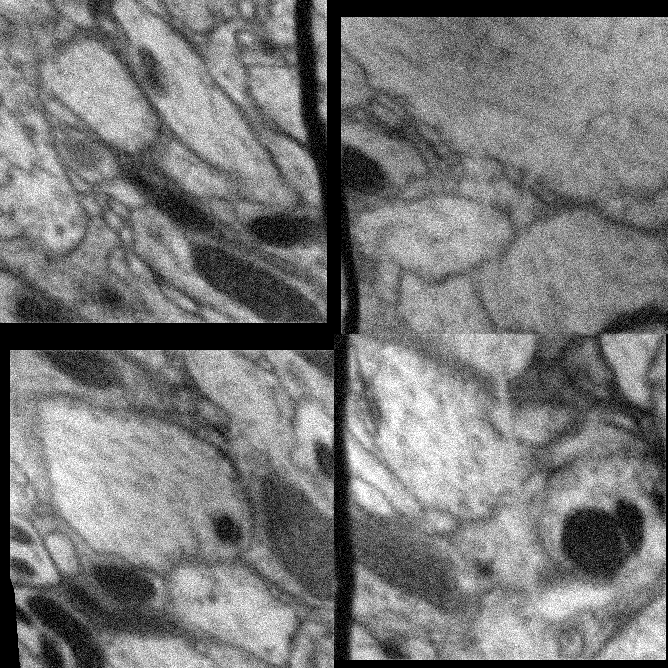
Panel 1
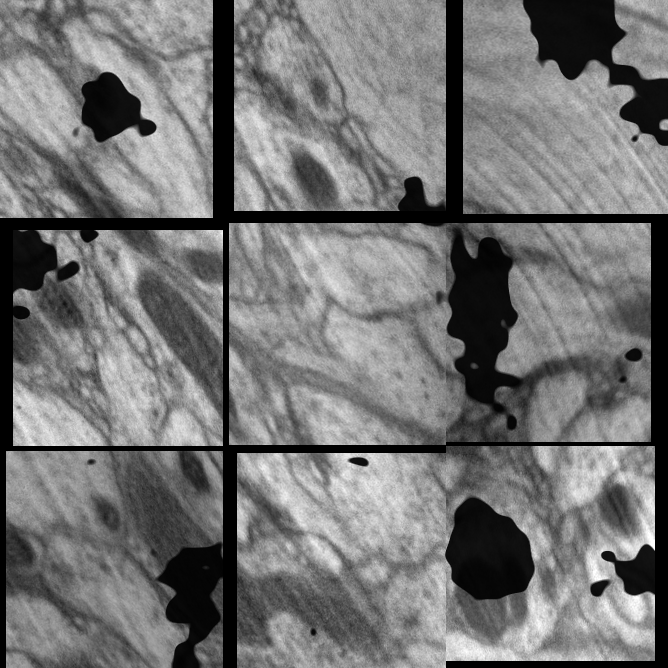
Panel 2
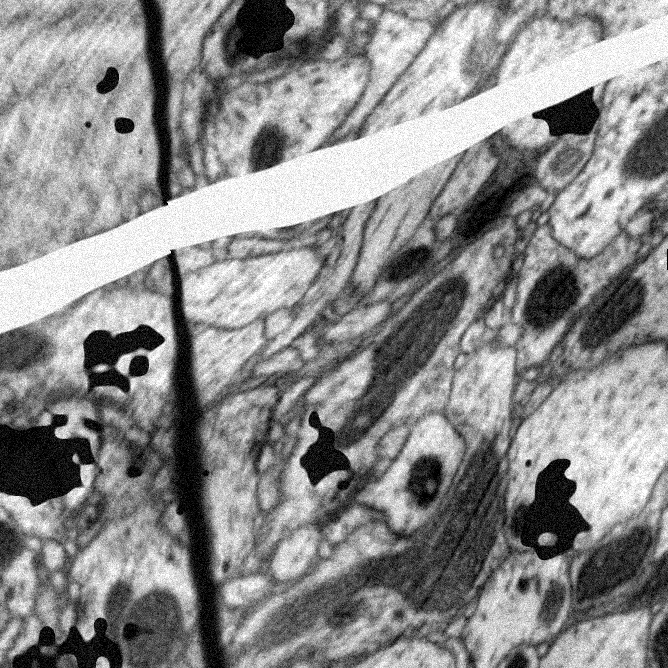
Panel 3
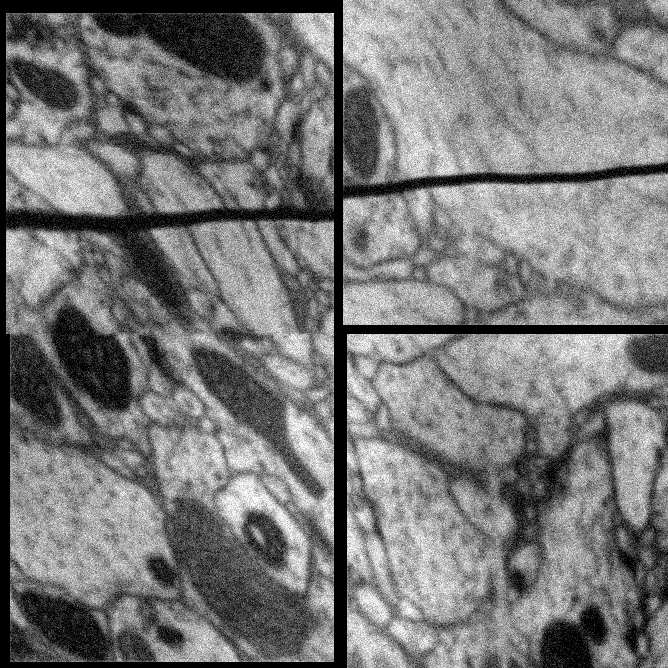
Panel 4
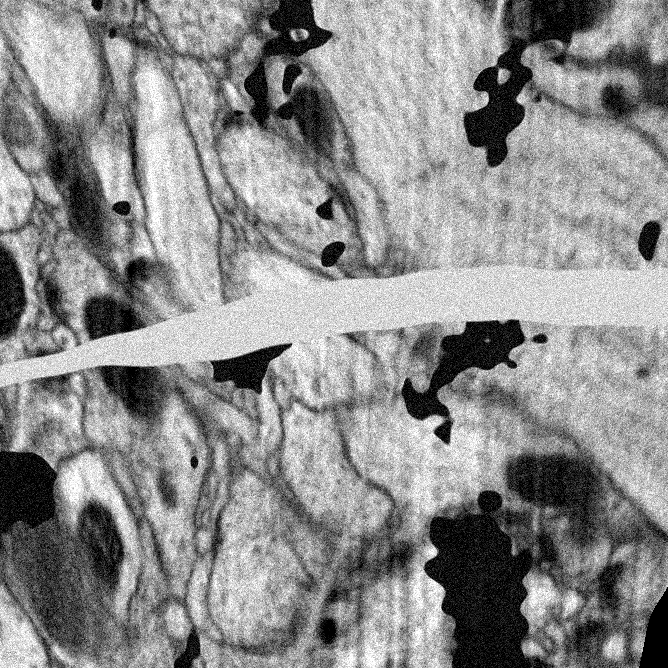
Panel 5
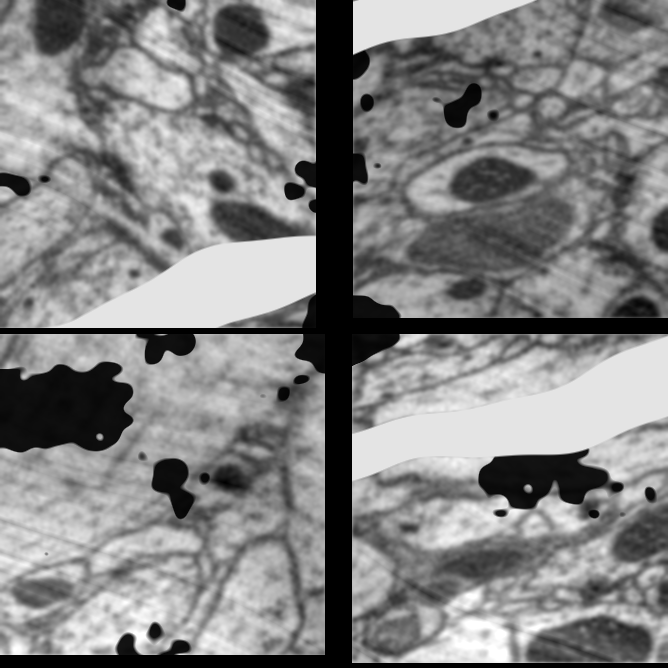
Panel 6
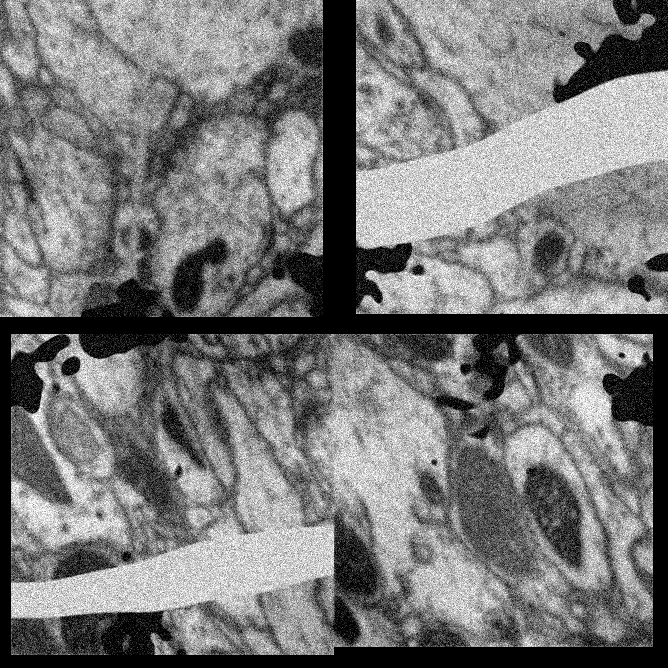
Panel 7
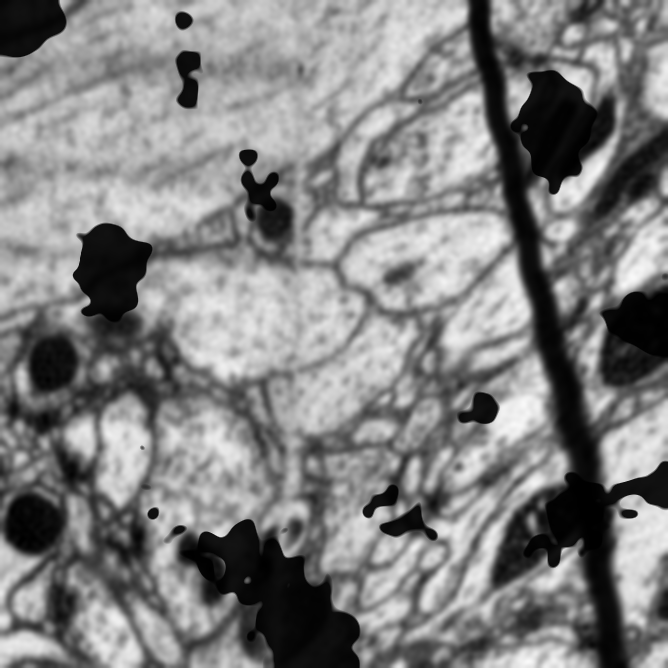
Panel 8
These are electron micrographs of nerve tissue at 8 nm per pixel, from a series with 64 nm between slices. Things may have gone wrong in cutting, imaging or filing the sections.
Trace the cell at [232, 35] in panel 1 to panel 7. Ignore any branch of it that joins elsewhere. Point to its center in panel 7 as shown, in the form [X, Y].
[269, 405]

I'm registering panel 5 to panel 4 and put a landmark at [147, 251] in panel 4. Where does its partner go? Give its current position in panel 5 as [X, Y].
[92, 203]

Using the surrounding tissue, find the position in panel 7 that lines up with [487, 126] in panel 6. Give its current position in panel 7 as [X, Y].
[611, 485]

